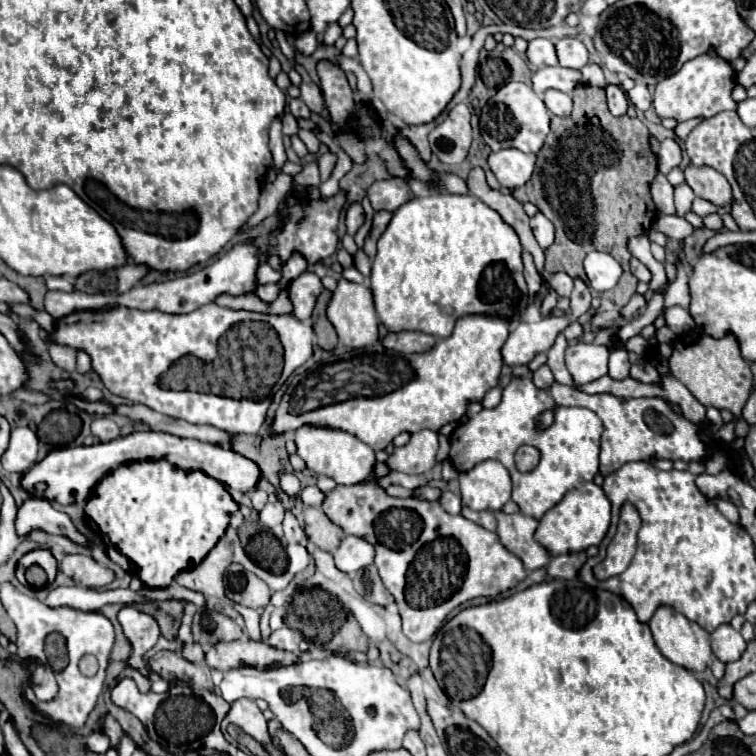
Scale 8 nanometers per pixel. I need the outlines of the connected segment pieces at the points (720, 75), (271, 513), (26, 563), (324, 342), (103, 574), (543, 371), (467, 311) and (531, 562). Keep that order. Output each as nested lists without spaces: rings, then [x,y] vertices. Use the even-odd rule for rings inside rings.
[[[703,53],[691,61],[687,61],[677,73],[663,79],[653,93],[653,107],[661,119],[671,117],[677,123],[689,119],[709,119],[721,111],[737,109],[737,103],[731,97],[733,87],[737,85],[737,75],[729,61]]]
[[[279,501],[277,503],[267,503],[259,511],[259,523],[263,527],[275,527],[275,525],[281,525],[283,515],[285,515],[285,509],[283,509],[283,505]]]
[[[35,549],[35,551],[27,553],[27,555],[23,555],[19,559],[19,567],[23,567],[23,569],[31,568],[33,572],[37,572],[38,580],[36,584],[29,584],[29,578],[25,577],[25,580],[28,580],[26,581],[27,585],[31,588],[35,587],[34,589],[43,588],[47,583],[53,583],[55,573],[57,573],[57,561],[51,555],[51,551],[47,551],[47,549]],[[45,574],[48,577],[48,581],[47,579],[46,581],[44,580]]]
[[[323,289],[321,295],[319,295],[319,299],[317,299],[317,303],[315,303],[313,315],[311,315],[313,329],[315,329],[315,335],[317,335],[317,345],[323,347],[323,349],[327,349],[327,351],[335,349],[335,345],[337,345],[337,333],[335,333],[333,325],[325,317],[325,307],[327,307],[329,299],[331,299],[331,291]]]
[[[65,555],[59,569],[71,577],[75,585],[89,589],[101,589],[113,581],[113,571],[99,565],[93,557],[87,555]]]
[[[541,365],[541,367],[533,373],[533,383],[535,383],[535,387],[539,387],[539,389],[543,389],[543,391],[547,391],[553,381],[555,381],[555,379],[553,379],[553,373],[551,373],[551,369],[549,369],[547,365]]]
[[[451,193],[415,197],[393,213],[391,223],[377,243],[371,267],[371,291],[377,315],[387,331],[423,331],[435,337],[449,337],[455,321],[463,315],[501,317],[515,327],[521,305],[529,303],[521,251],[523,247],[517,233],[481,199]]]
[[[503,511],[495,513],[497,517],[497,535],[499,541],[507,551],[517,555],[527,571],[541,569],[549,563],[549,553],[533,539],[533,533],[539,525],[537,519],[523,515],[523,513],[513,513],[507,515]]]

